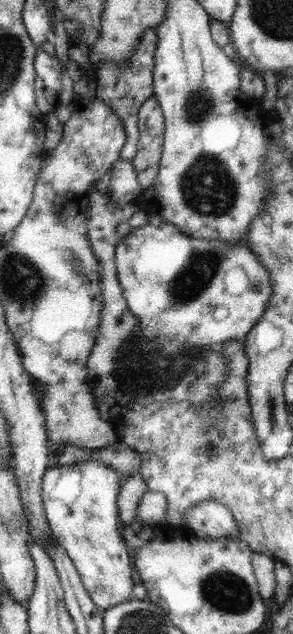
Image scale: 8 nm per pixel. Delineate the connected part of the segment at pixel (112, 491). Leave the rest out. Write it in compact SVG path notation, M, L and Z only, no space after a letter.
M87 459L69 466L51 465L45 471L41 485L44 515L52 538L70 557L92 602L104 610L132 601L136 585L133 552L122 540L126 524L120 520L117 508L119 475L109 465Z

